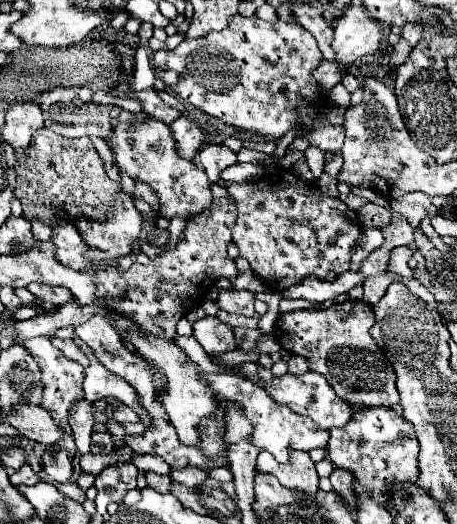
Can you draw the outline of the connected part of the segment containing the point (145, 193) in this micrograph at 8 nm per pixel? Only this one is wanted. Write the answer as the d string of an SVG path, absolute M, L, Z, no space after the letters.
M135 183L135 197L145 199L153 209L157 209L157 197L155 197L155 193L151 193L151 189L149 189L147 185L143 185L143 183Z

